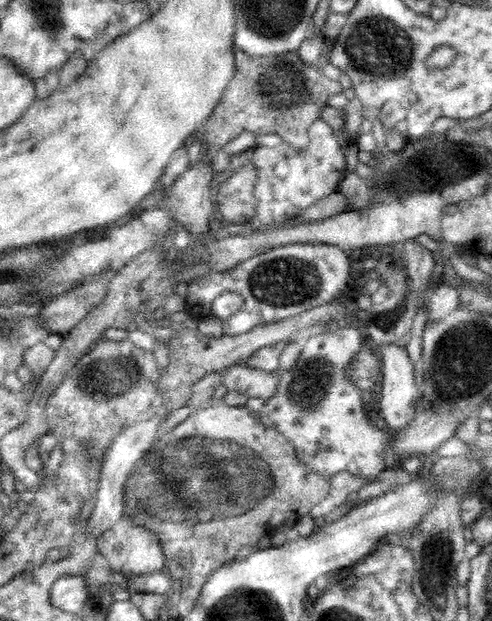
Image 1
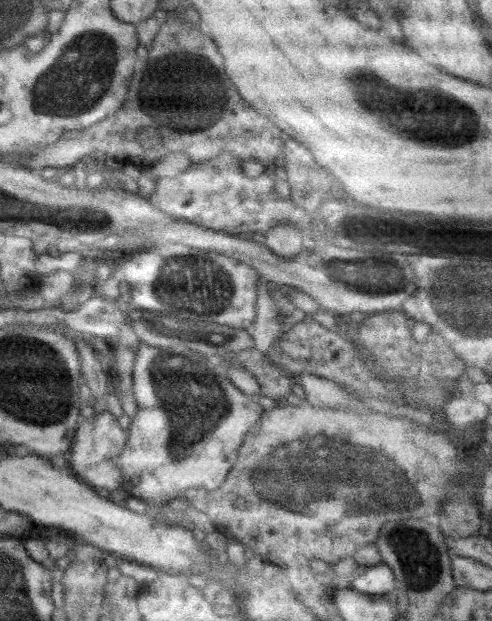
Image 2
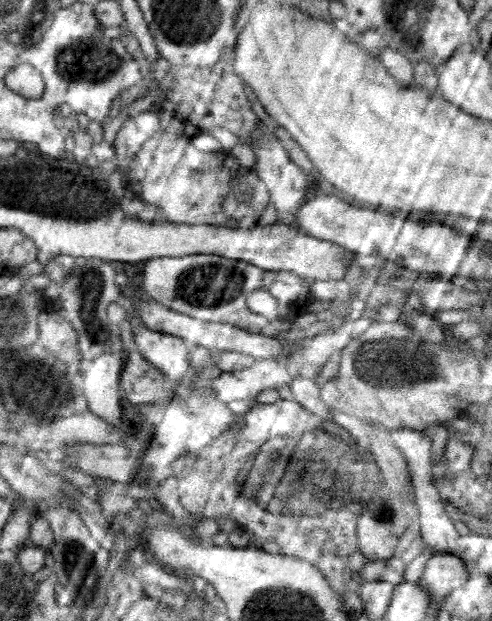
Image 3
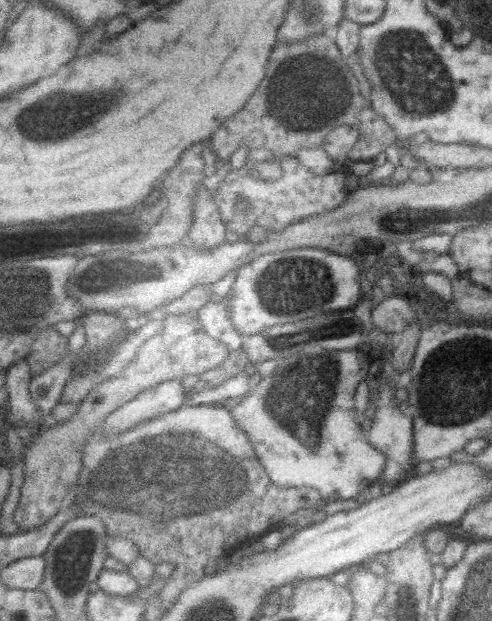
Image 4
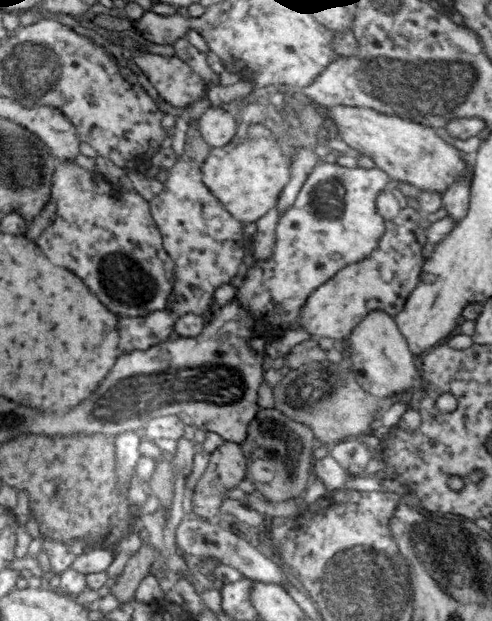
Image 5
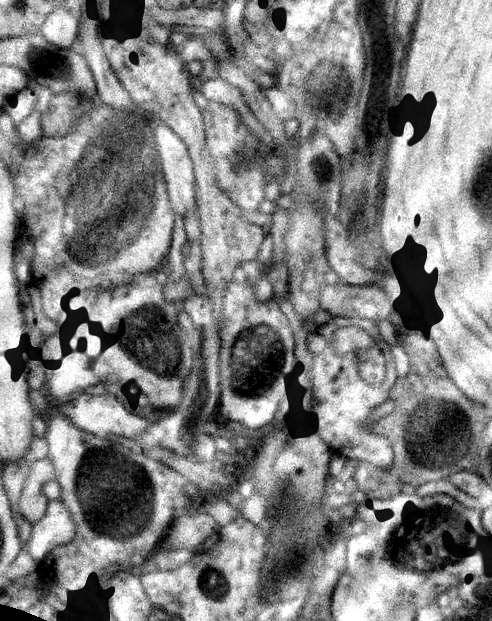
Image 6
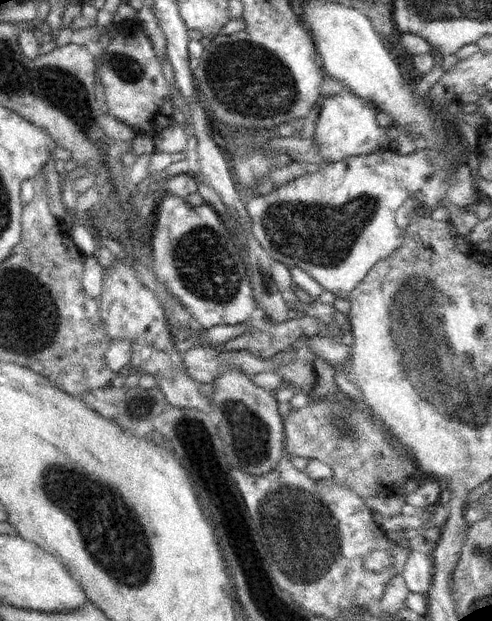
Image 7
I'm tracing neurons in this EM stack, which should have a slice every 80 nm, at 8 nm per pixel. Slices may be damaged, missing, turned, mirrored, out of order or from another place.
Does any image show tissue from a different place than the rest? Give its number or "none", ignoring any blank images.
5

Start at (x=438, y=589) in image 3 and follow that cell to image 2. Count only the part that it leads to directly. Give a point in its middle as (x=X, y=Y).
(x=467, y=574)

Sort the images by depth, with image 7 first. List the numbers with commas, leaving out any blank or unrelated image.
7, 2, 4, 6, 1, 3

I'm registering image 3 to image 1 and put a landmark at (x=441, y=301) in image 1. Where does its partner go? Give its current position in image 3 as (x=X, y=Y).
(x=50, y=323)

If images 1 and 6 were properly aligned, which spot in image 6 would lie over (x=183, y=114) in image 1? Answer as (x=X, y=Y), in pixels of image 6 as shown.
(x=451, y=331)

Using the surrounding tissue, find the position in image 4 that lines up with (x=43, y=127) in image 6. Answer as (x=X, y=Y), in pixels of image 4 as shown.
(x=131, y=559)

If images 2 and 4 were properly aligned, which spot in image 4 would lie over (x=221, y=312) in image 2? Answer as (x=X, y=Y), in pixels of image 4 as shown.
(x=270, y=312)

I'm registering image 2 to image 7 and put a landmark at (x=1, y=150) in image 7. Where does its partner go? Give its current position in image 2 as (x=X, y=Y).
(x=21, y=121)

